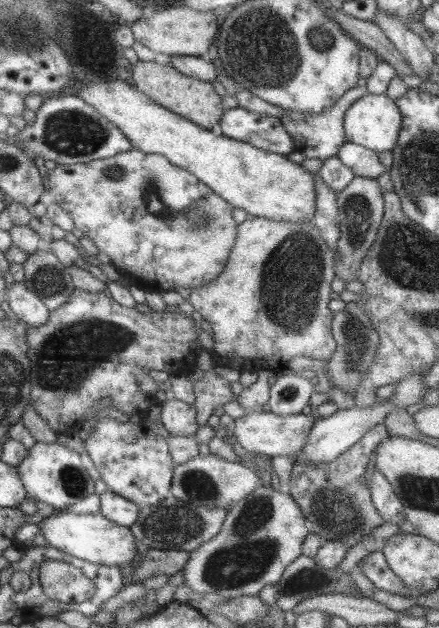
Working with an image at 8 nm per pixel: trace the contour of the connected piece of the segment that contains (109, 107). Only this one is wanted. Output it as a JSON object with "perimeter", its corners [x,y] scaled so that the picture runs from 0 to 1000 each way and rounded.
{"perimeter":[[[285,129],[203,132],[189,135],[194,142],[180,135],[189,132],[169,135],[178,153],[269,199],[305,226],[308,236],[326,244],[378,250],[390,263],[431,271],[528,331],[551,333],[576,346],[604,346],[608,352],[708,354],[708,342],[718,338],[711,275],[683,261],[654,255],[647,247],[513,218],[494,207],[462,205],[446,194],[408,186],[408,182],[362,167]]]}

